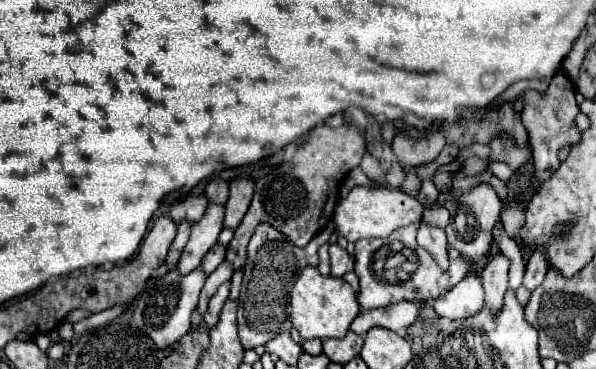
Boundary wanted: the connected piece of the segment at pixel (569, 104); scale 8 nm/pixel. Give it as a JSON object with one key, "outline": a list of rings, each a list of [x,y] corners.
{"outline":[[[560,70],[552,76],[550,86],[546,92],[524,92],[524,110],[522,110],[522,124],[528,130],[530,144],[532,144],[532,158],[538,184],[544,184],[552,176],[552,170],[558,170],[558,150],[562,146],[572,146],[580,140],[580,130],[574,126],[574,118],[578,114],[578,104],[574,100],[574,84],[572,80]]]}

